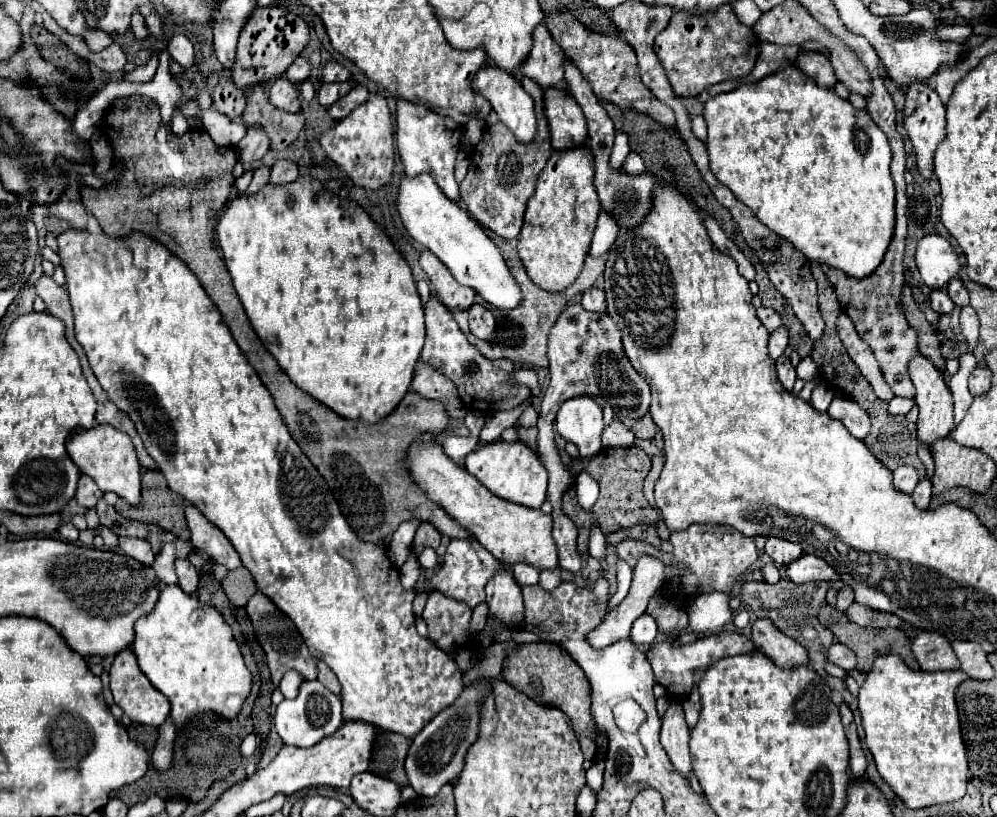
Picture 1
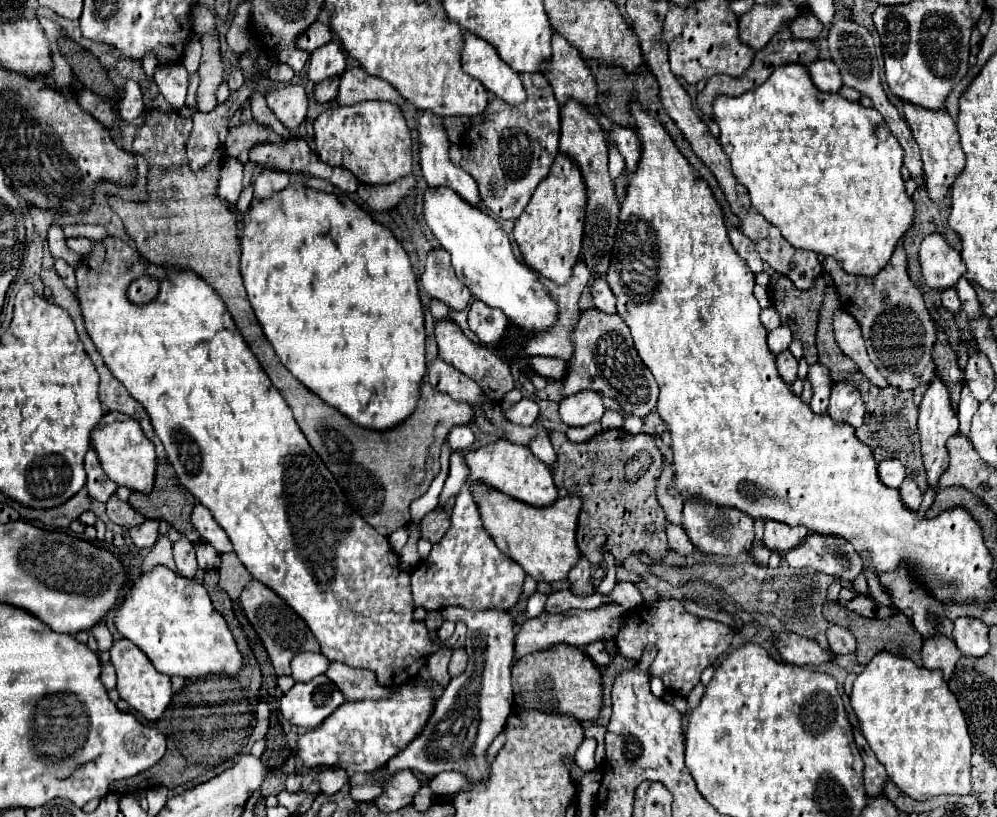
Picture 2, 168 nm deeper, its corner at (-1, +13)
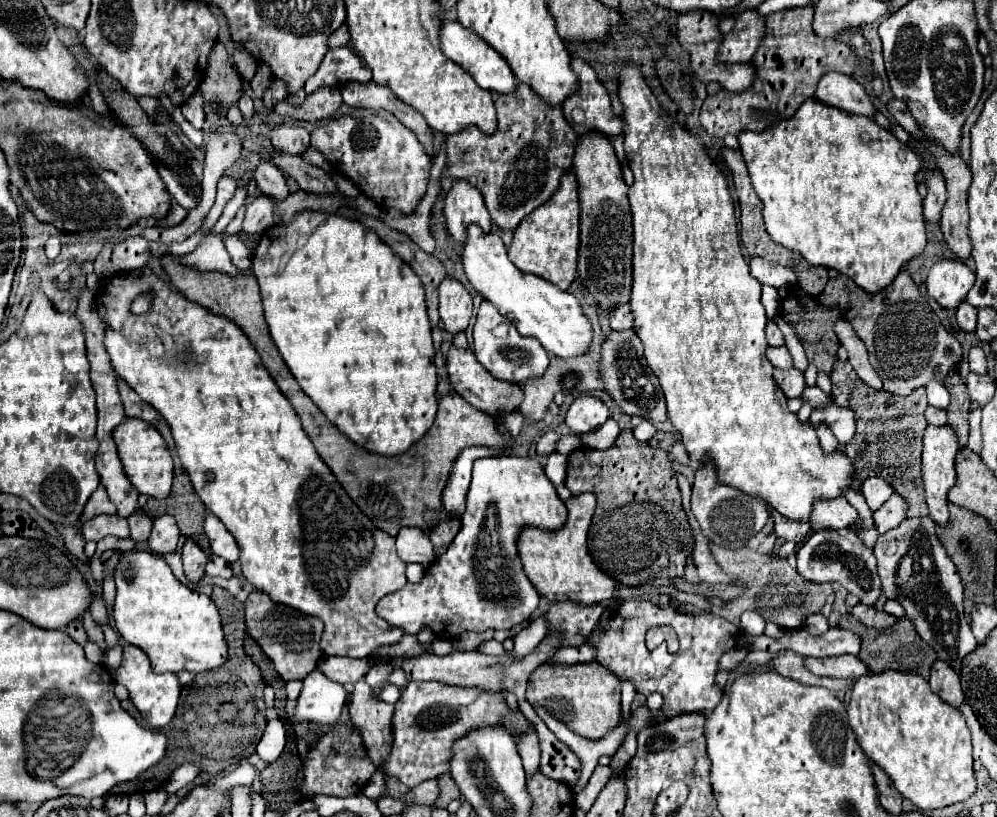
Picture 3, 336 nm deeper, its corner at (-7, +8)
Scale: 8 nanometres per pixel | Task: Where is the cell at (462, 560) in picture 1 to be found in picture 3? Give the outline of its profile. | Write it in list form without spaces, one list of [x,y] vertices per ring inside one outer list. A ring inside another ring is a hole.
[[[516,455],[478,459],[472,469],[472,483],[458,535],[446,553],[426,569],[420,583],[406,583],[400,591],[386,595],[376,605],[376,613],[404,629],[404,633],[416,635],[422,625],[428,625],[438,637],[446,639],[454,639],[462,631],[482,633],[486,629],[520,625],[538,607],[540,593],[522,571],[516,553],[518,529],[524,525],[560,529],[564,521],[566,505],[536,459]]]

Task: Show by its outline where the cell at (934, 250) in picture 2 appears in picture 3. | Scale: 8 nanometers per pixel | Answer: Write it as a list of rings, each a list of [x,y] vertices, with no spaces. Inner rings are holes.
[[[938,259],[926,279],[926,289],[942,307],[958,307],[974,285],[974,273],[958,259]]]

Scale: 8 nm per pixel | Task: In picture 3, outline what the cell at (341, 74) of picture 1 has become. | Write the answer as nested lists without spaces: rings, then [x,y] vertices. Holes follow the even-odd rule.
[[[348,47],[330,49],[326,57],[322,59],[318,71],[306,81],[304,89],[306,93],[312,93],[320,87],[342,87],[348,81],[360,81],[366,83],[372,79],[372,73],[356,53],[352,53]]]

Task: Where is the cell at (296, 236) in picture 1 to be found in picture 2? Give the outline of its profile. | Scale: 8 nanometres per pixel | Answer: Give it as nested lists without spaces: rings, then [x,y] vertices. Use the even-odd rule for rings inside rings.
[[[302,184],[288,186],[286,192],[276,194],[270,200],[254,200],[250,210],[244,214],[244,232],[242,232],[242,278],[244,286],[250,298],[250,304],[254,308],[254,314],[274,346],[278,358],[282,364],[316,396],[320,396],[326,404],[334,406],[338,412],[342,412],[346,418],[350,418],[354,424],[370,428],[370,430],[390,430],[402,424],[414,410],[420,396],[422,378],[426,374],[425,352],[425,326],[424,312],[418,296],[418,280],[414,276],[412,264],[408,254],[404,252],[402,244],[392,236],[388,228],[374,222],[368,212],[358,208],[348,198],[338,198],[336,194],[324,194],[316,192],[312,188],[306,188]]]

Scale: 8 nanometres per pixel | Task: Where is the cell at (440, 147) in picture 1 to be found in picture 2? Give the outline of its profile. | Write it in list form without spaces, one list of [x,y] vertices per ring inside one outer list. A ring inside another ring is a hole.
[[[418,112],[416,122],[418,122],[418,136],[420,136],[420,166],[422,166],[422,172],[424,172],[428,186],[432,186],[432,188],[446,186],[446,188],[454,190],[462,200],[476,206],[480,202],[480,194],[478,194],[478,186],[474,182],[474,178],[462,166],[454,166],[448,160],[450,142],[448,142],[446,130],[442,126],[442,118],[434,116],[432,112]]]

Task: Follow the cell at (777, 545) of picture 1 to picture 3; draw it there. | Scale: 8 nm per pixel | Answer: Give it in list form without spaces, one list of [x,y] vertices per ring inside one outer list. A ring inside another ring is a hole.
[[[772,511],[770,513],[772,519],[774,519],[774,533],[778,539],[782,541],[794,541],[796,545],[802,545],[804,539],[808,537],[810,533],[810,525],[808,523],[798,523],[798,521],[792,521],[792,519],[786,519],[782,517],[780,513]]]

